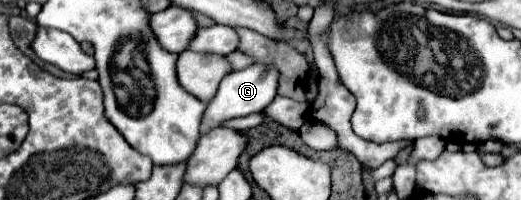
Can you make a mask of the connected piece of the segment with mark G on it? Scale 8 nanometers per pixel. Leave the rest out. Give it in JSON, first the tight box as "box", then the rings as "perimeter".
{"box":[201,63,279,129],"perimeter":[[[253,63],[251,67],[247,67],[243,71],[227,73],[223,77],[215,97],[207,103],[207,107],[203,111],[201,125],[215,129],[215,127],[221,127],[229,119],[247,117],[251,113],[263,111],[273,101],[273,97],[277,95],[277,77],[279,77],[279,73],[275,71],[275,67],[267,67],[267,65],[259,65],[259,63]]]}

